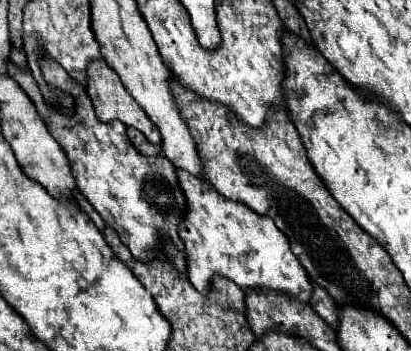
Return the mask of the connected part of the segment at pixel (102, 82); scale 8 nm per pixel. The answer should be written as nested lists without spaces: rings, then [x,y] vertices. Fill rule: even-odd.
[[[94,60],[88,64],[88,88],[86,88],[92,104],[94,104],[94,110],[98,114],[98,118],[102,122],[112,122],[112,120],[120,120],[122,124],[126,126],[132,126],[136,130],[140,130],[152,144],[160,144],[160,132],[158,128],[150,122],[150,118],[146,116],[146,112],[138,106],[138,102],[126,92],[122,80],[118,78],[118,74],[104,62],[104,60]]]

